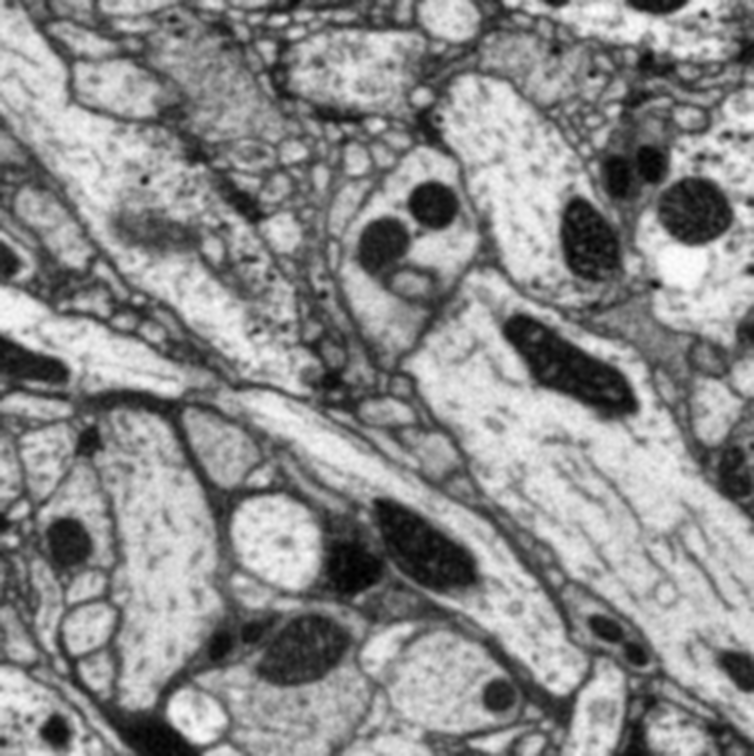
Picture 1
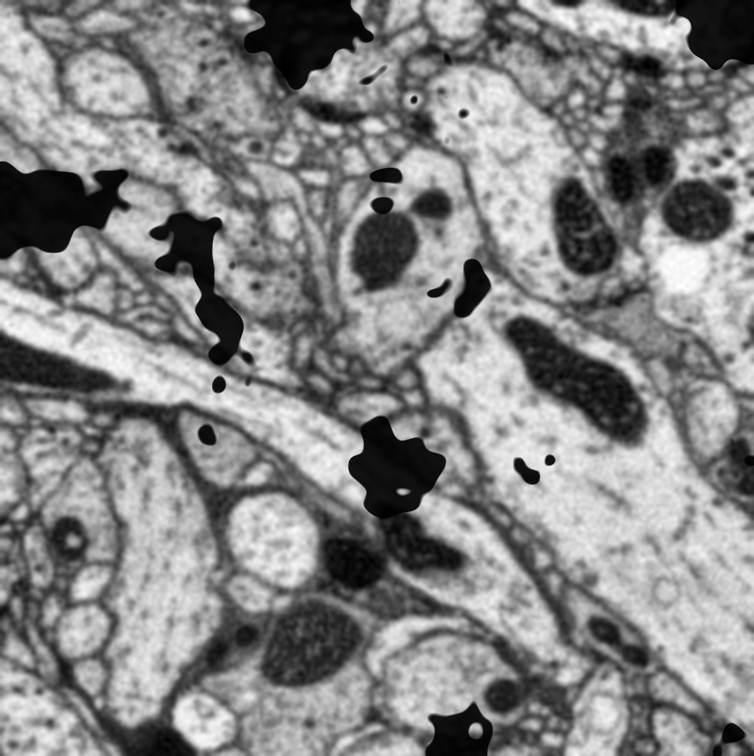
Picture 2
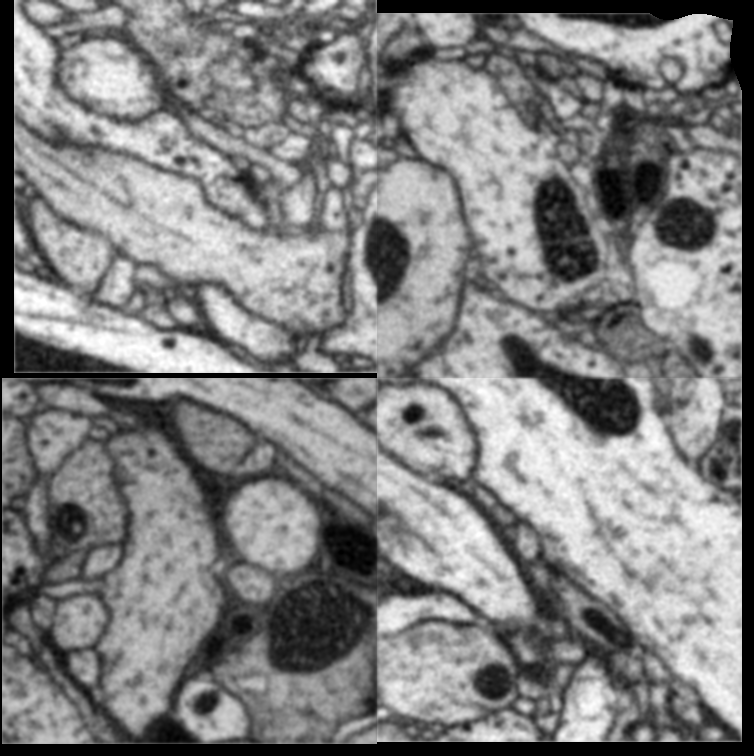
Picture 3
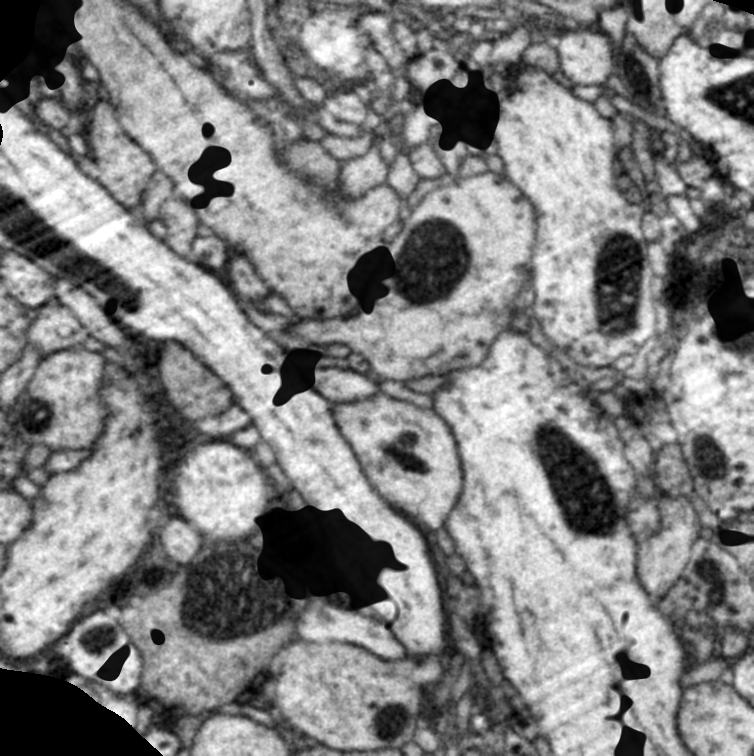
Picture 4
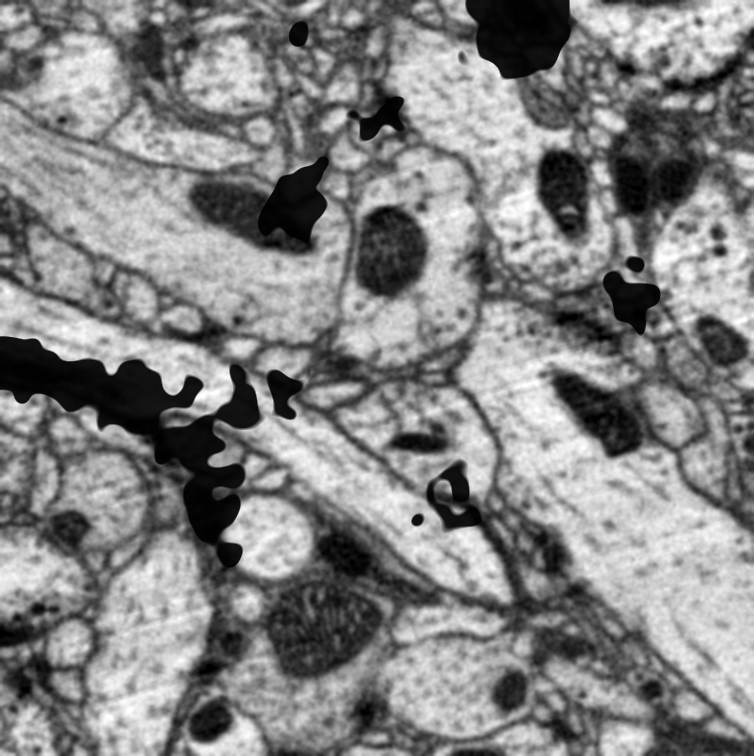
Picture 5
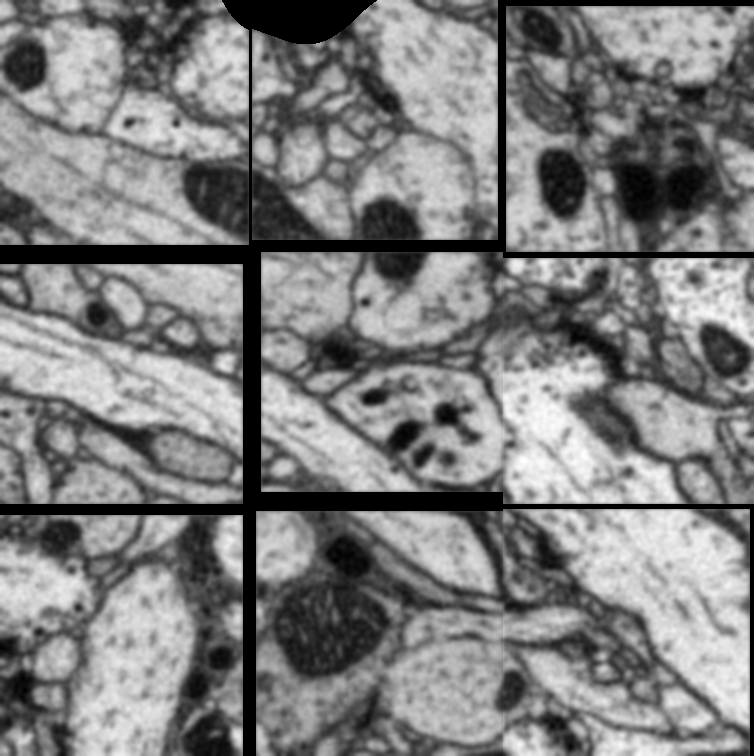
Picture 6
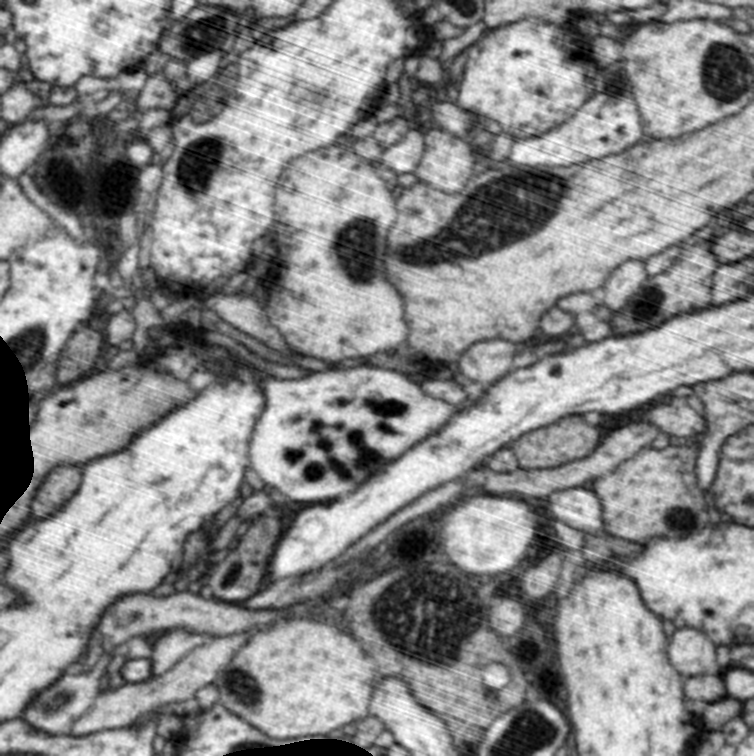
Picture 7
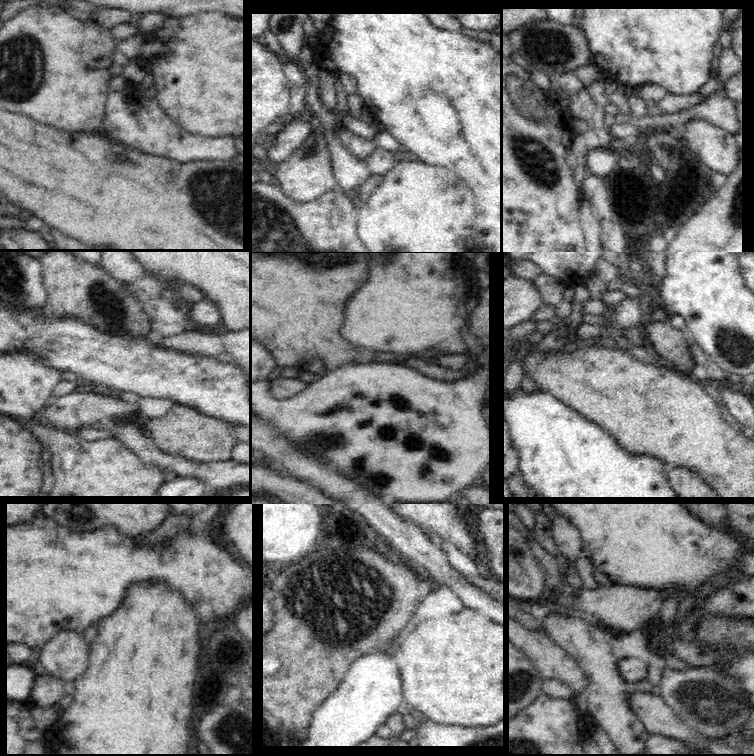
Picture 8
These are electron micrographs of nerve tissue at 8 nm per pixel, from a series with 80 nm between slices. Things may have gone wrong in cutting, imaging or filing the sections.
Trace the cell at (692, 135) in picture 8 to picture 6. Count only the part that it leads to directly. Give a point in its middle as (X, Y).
(746, 165)

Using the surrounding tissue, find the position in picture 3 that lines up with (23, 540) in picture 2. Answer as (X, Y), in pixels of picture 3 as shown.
(25, 527)

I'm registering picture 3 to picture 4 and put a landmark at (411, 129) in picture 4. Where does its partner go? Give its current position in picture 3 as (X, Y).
(337, 127)

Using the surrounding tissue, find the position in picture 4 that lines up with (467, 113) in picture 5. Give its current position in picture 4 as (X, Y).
(553, 160)

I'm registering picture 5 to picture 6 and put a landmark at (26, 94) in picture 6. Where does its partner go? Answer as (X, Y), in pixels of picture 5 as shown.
(29, 102)

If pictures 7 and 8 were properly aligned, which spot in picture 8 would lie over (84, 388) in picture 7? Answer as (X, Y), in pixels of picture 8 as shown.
(670, 381)

